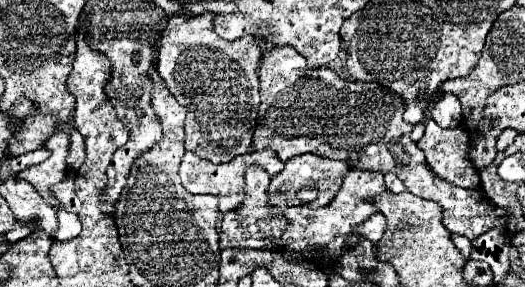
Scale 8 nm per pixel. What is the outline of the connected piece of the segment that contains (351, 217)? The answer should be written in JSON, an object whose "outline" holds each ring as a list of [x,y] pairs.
{"outline":[[[350,169],[348,175],[344,177],[342,181],[342,187],[340,191],[336,193],[336,197],[330,201],[330,205],[326,207],[318,207],[318,209],[312,209],[310,205],[298,205],[298,207],[288,207],[286,209],[286,217],[288,217],[288,227],[286,231],[282,233],[282,237],[278,239],[278,245],[282,249],[286,249],[290,243],[294,241],[310,241],[314,245],[328,245],[330,241],[334,241],[336,237],[346,237],[348,243],[346,247],[338,253],[338,255],[332,255],[332,257],[326,257],[326,255],[320,255],[320,251],[310,251],[310,259],[324,271],[332,271],[336,269],[340,257],[352,249],[360,239],[362,235],[354,233],[354,227],[362,225],[370,215],[378,213],[378,207],[374,205],[372,197],[376,197],[378,193],[384,193],[386,191],[386,185],[384,185],[384,175],[382,173],[374,173],[374,171],[364,171],[364,169]]]}

